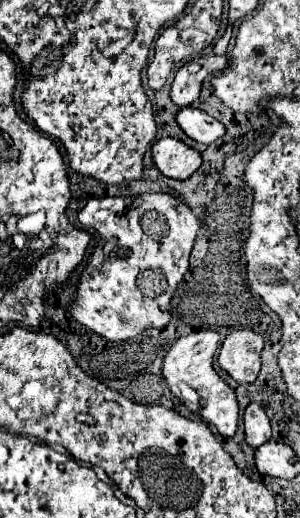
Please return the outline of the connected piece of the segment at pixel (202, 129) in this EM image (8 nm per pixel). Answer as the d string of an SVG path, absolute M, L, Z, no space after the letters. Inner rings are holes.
M193 106L181 108L181 112L177 114L177 124L191 140L199 144L213 144L215 140L223 138L227 132L219 120Z

